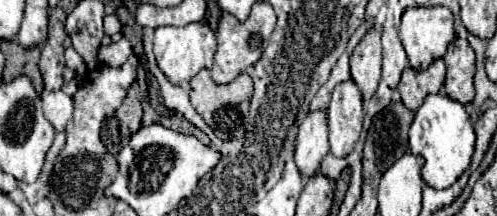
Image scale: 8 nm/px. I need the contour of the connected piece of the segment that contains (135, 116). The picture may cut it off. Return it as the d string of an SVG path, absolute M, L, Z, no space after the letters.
M136 82L130 86L128 96L122 102L122 106L116 110L116 118L120 120L120 138L126 144L130 140L130 136L140 128L140 120L142 120L142 104L138 98Z

